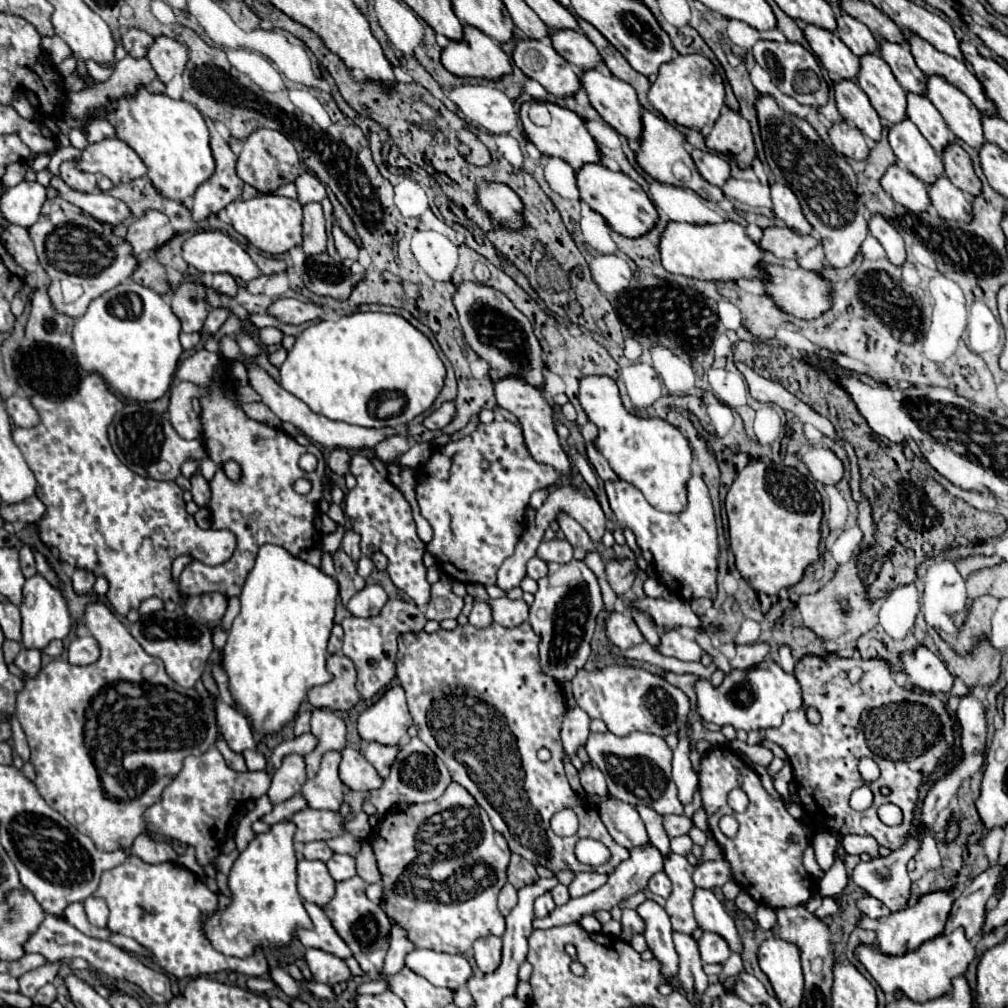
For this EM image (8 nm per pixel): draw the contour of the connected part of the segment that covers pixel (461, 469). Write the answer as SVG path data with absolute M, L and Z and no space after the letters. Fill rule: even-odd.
M511 421L479 423L469 437L457 441L457 455L449 471L437 471L437 465L447 465L443 457L449 459L451 455L453 443L441 447L417 475L417 503L421 515L433 527L433 541L427 549L437 559L437 565L455 581L495 585L497 569L513 555L525 529L525 509L531 493L555 483L559 475L553 467L531 459L521 427ZM449 481L457 495L453 505Z

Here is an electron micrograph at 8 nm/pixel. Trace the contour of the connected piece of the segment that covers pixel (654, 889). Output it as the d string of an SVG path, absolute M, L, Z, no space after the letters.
M661 871L661 873L655 873L651 879L649 879L649 887L647 887L653 895L659 895L659 897L669 897L671 893L671 881L669 877Z

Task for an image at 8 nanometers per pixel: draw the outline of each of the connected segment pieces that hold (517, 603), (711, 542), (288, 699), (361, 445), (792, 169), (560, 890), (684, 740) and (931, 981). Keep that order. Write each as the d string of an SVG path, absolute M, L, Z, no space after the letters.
M489 599L489 605L493 609L493 621L503 627L517 627L527 621L529 605L523 599Z
M693 475L687 483L687 499L689 505L683 513L663 513L651 507L643 493L627 481L609 481L605 483L605 493L609 497L609 505L615 513L615 523L609 521L607 529L629 527L637 537L637 545L643 551L653 553L653 565L659 581L669 587L675 595L689 601L695 597L715 599L717 595L717 529L715 515L711 507L711 499L707 493L707 485L701 477Z
M263 545L257 553L255 565L247 575L241 599L241 613L235 617L231 631L227 633L225 645L225 671L229 675L229 691L237 701L237 709L253 721L257 733L267 735L279 731L287 721L291 721L305 699L307 691L315 685L323 685L333 679L325 669L327 661L327 641L333 629L333 617L339 597L339 583L299 557L293 557L287 549L279 545Z
M251 365L247 367L249 373L249 383L251 387L261 395L261 401L281 419L281 421L291 421L297 429L301 429L313 443L319 443L323 447L329 449L373 449L379 441L383 441L389 435L395 435L397 431L391 427L381 427L381 429L365 429L365 427L355 427L349 423L341 423L341 421L329 421L327 417L321 417L317 413L313 413L301 399L293 397L289 391L281 389L281 385L277 385L265 371L261 371L259 367Z
M759 93L755 109L761 127L761 139L765 145L765 157L775 179L797 195L801 209L813 227L813 233L818 233L823 239L827 263L831 267L851 265L859 253L863 239L869 233L865 221L865 205L855 191L855 171L847 159L841 157L841 153L823 143L823 139L805 119L785 113L769 93Z
M557 885L557 887L553 887L553 891L551 891L551 895L553 895L553 901L557 903L557 905L565 905L571 897L569 897L569 887L567 885Z
M687 723L685 735L679 739L679 745L673 751L673 779L679 789L679 799L683 803L693 801L693 793L699 787L699 779L689 761L689 741L691 741L691 725Z
M955 929L949 935L937 935L925 941L905 955L885 955L879 947L871 947L867 943L859 943L855 947L855 955L887 995L903 991L903 995L911 1001L931 1001L933 997L943 997L953 991L951 977L967 971L967 965L975 959L975 947L967 941L963 929Z

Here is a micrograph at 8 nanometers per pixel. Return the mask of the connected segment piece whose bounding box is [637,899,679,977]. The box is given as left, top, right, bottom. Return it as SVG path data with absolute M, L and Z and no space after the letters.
M643 901L637 907L639 917L645 921L645 939L649 949L653 951L655 959L659 959L659 963L663 965L665 975L675 975L677 973L677 953L673 947L673 939L671 939L671 921L669 915L665 913L665 909L655 903L655 901Z

